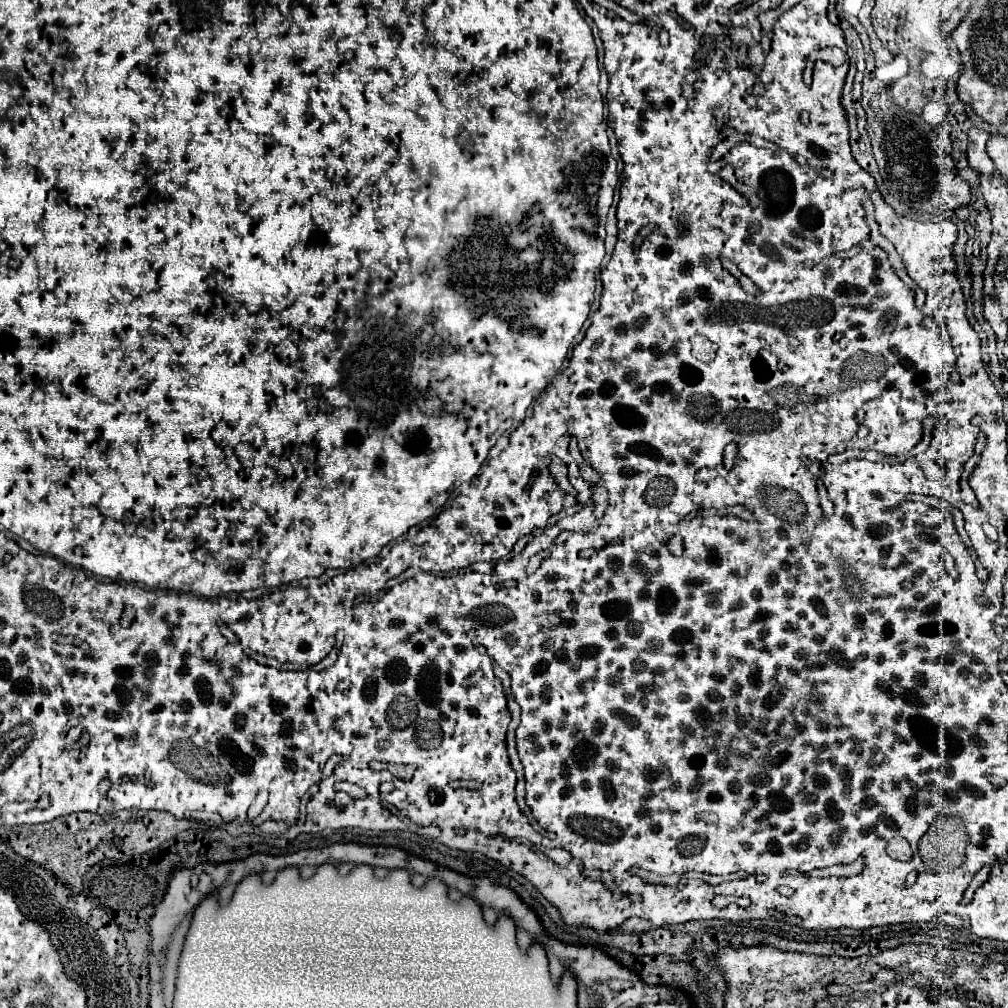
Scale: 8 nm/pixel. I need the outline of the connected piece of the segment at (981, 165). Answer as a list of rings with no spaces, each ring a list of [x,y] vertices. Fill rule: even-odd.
[[[972,128],[968,132],[968,164],[974,172],[982,174],[982,176],[992,176],[994,174],[994,166],[990,164],[990,158],[986,156],[986,142],[990,140],[990,134]]]

